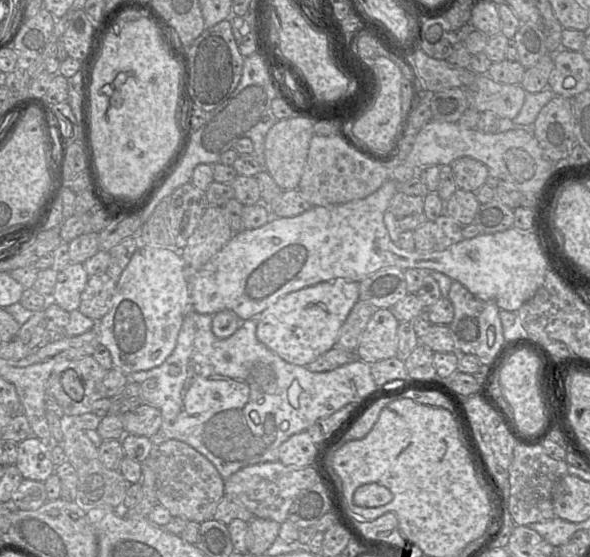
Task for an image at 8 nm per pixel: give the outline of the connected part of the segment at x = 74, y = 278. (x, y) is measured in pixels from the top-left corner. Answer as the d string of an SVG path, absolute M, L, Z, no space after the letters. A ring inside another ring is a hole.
M70 263L58 272L57 282L50 301L56 303L67 312L79 308L81 294L85 289L89 275L83 263Z

